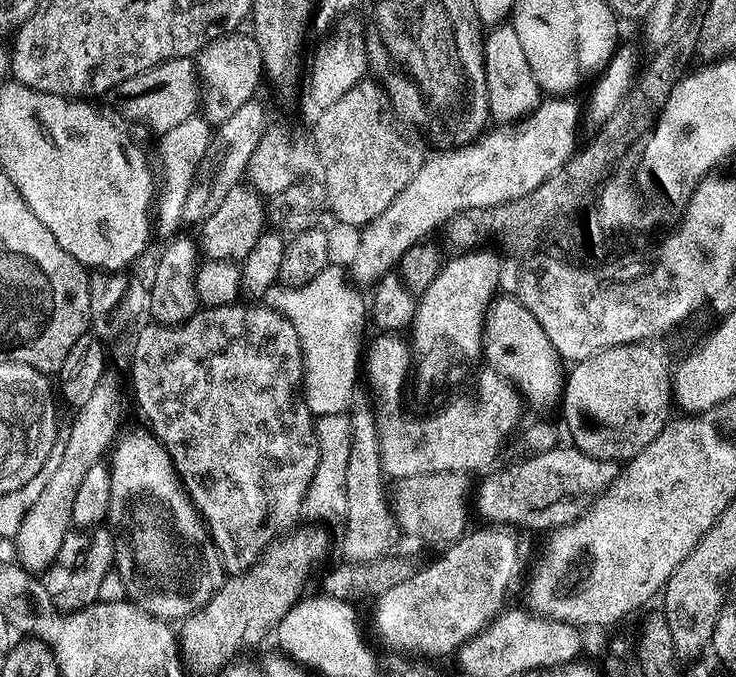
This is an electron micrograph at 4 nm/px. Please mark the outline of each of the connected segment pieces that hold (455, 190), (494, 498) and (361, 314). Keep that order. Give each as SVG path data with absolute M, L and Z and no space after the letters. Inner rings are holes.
M544 98L527 117L526 123L520 126L522 128L496 126L475 142L432 154L436 156L429 155L390 206L362 228L360 241L356 244L356 257L352 260L352 272L350 268L351 279L356 279L357 285L375 285L377 280L397 267L411 247L427 241L427 236L454 214L471 208L505 204L542 186L547 176L563 169L575 151L576 124L578 128L581 120L581 109L576 109L572 98Z
M557 446L549 452L538 452L529 455L529 460L520 460L509 468L497 467L489 471L488 476L480 484L480 489L474 492L474 508L480 511L481 521L492 526L507 526L509 529L529 528L532 532L547 533L554 528L560 528L563 524L576 520L584 511L595 502L596 497L616 481L618 464L615 460L595 460L587 456L575 446Z
M336 262L329 263L323 268L306 286L297 288L286 288L277 282L272 285L263 296L263 307L272 308L275 312L281 312L286 319L294 326L298 334L298 342L302 346L302 358L304 359L304 401L312 411L313 417L324 415L338 415L347 413L353 403L352 391L356 388L356 372L362 368L362 340L360 335L364 332L364 320L366 324L366 300L355 292L355 287L350 288L346 272L336 265Z

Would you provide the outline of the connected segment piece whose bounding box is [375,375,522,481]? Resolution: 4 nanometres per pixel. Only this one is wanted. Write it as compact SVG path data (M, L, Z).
M497 375L491 379L489 384L478 385L473 396L458 397L425 420L415 420L412 414L400 420L375 420L383 475L397 481L422 474L473 474L479 468L491 469L504 439L515 430L522 409L522 397L508 381Z

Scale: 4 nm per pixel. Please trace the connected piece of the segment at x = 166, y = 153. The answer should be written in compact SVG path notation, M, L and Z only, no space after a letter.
M199 115L192 116L182 126L163 133L160 140L160 168L158 164L158 191L154 196L154 224L160 227L164 238L172 238L181 231L186 206L186 194L190 194L196 183L196 173L208 155L208 144L212 140L213 129L207 120Z

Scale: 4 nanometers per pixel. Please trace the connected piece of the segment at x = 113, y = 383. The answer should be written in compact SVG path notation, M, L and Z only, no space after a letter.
M108 368L98 380L98 386L94 386L89 401L77 407L77 414L70 426L60 458L46 482L39 487L35 501L28 508L27 514L22 516L22 525L12 539L14 556L17 556L15 559L28 572L43 573L54 563L70 532L72 507L82 480L90 468L103 461L119 435L118 428L122 416L121 394L120 376L112 368Z

